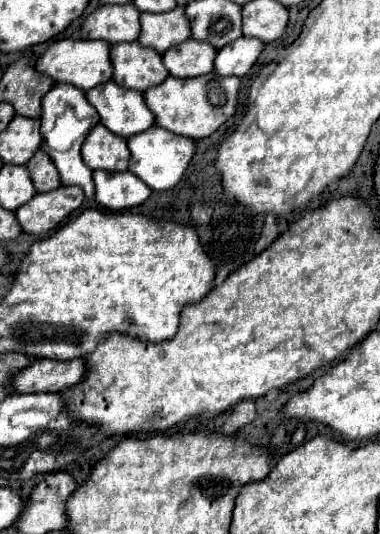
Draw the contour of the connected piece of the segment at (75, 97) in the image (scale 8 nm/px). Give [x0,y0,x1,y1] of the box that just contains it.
[40,85,98,133]

